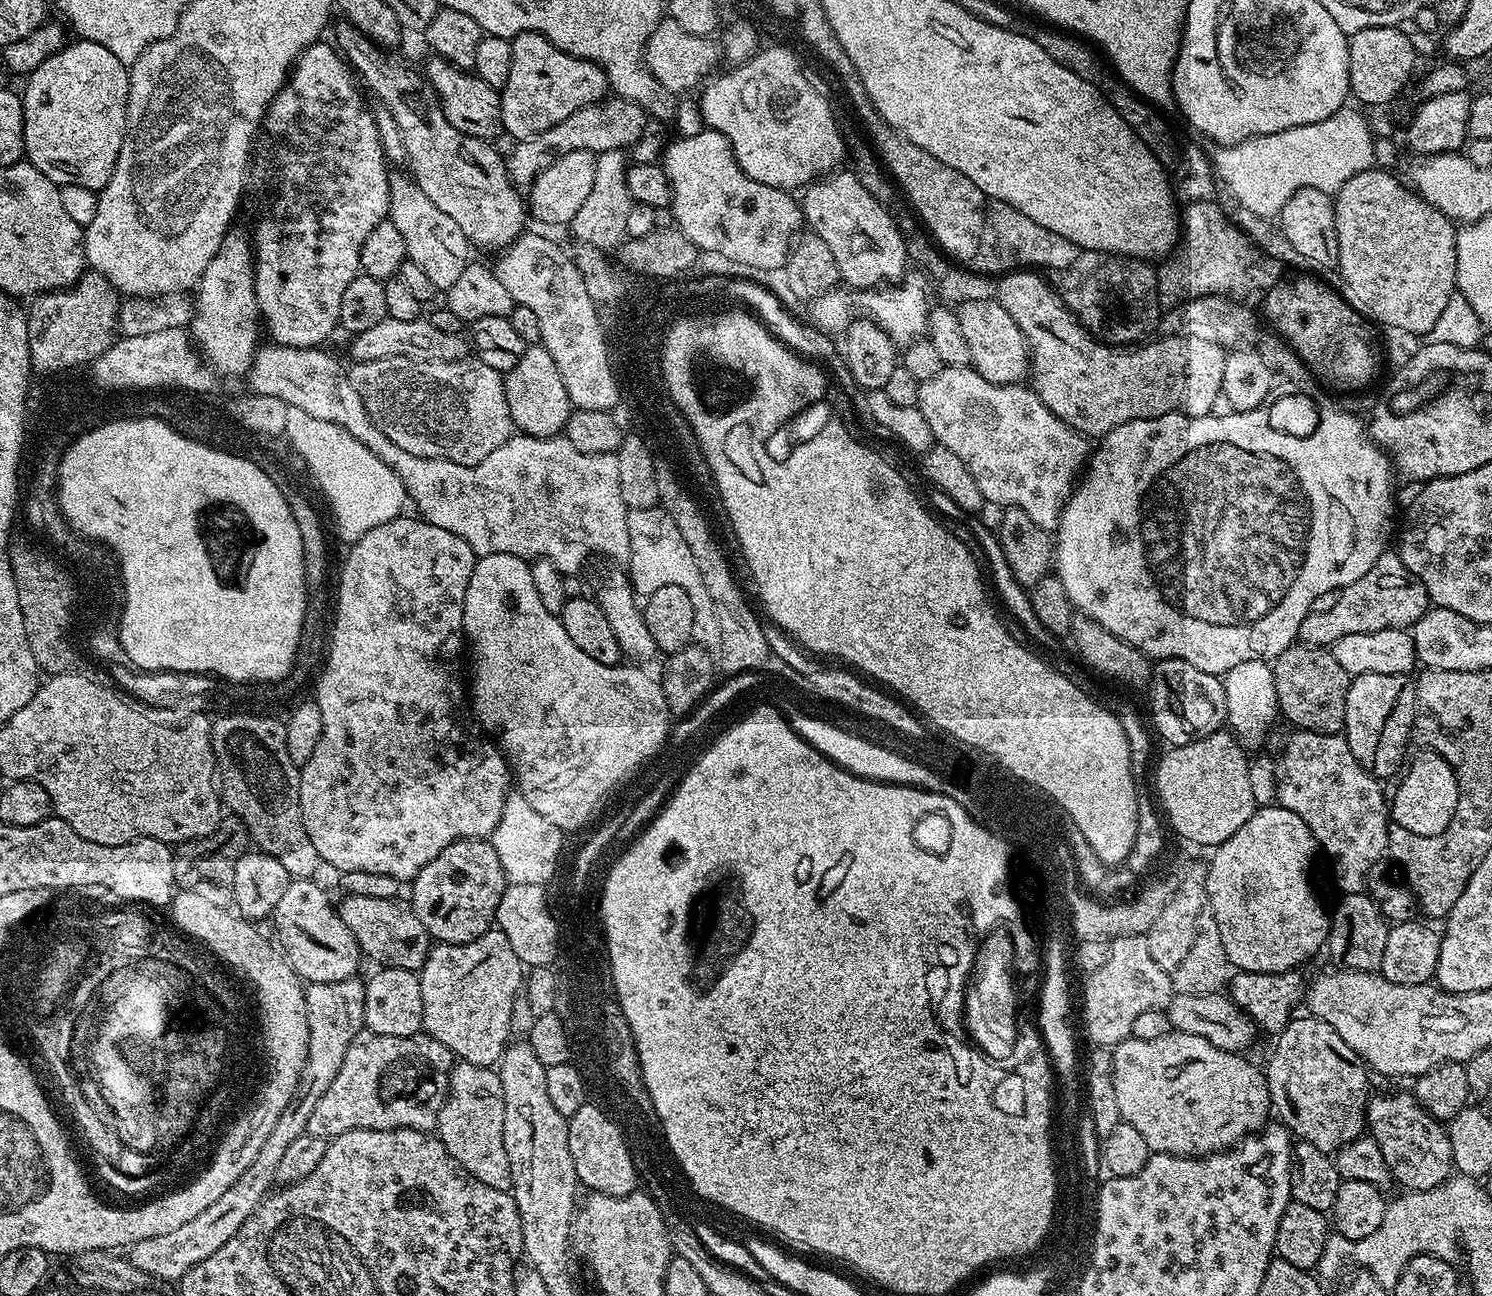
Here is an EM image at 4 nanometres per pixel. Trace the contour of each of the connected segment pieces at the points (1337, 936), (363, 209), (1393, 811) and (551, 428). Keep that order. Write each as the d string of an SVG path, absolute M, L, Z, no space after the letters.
M1346 892L1339 897L1336 909L1331 909L1326 952L1332 955L1333 965L1346 972L1379 973L1382 966L1382 954L1386 951L1386 938L1390 922L1378 910L1378 906L1363 892Z
M317 42L311 44L302 55L297 58L296 63L292 65L292 71L287 80L284 81L283 88L280 93L272 99L268 106L268 114L264 118L262 125L263 131L268 131L268 140L272 143L272 157L269 158L268 164L272 167L272 173L268 176L268 201L264 204L264 220L260 220L256 224L256 236L254 235L254 259L256 262L256 297L258 298L258 306L260 307L260 315L262 317L263 327L268 328L268 332L272 335L271 339L277 344L281 344L283 348L315 348L323 345L324 339L331 334L332 331L337 331L340 322L340 311L342 310L342 294L346 290L346 286L350 286L350 282L354 282L356 276L361 275L360 271L360 255L362 254L362 242L366 242L366 238L370 235L370 230L374 230L374 226L378 226L383 220L388 219L388 203L390 202L390 192L388 186L388 177L390 175L390 165L384 158L384 151L382 150L382 142L378 138L378 126L374 126L374 118L372 117L372 110L369 101L364 101L365 93L362 91L361 85L358 83L357 77L354 75L352 68L347 60L340 54L339 51L331 43Z
M1421 749L1415 754L1412 762L1409 761L1410 768L1403 773L1405 776L1397 786L1393 798L1391 795L1389 815L1399 828L1418 834L1419 837L1436 837L1445 832L1458 806L1456 772L1432 749Z
M529 346L522 354L518 366L504 376L506 402L510 405L512 427L517 433L534 438L561 435L570 418L573 406L562 383L562 374L554 366L554 358L542 346Z

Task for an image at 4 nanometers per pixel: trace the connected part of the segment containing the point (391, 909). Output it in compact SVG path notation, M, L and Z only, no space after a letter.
M341 895L338 911L342 922L354 934L361 953L368 956L380 968L401 968L419 973L430 951L430 937L426 926L418 922L411 903L400 898L362 898Z

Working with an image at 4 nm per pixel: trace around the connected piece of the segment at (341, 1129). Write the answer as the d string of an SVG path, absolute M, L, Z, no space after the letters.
M367 1030L360 1032L350 1042L350 1050L346 1050L346 1058L342 1062L342 1070L338 1070L338 1078L330 1082L330 1090L318 1098L318 1106L314 1106L314 1114L310 1114L307 1135L331 1138L338 1134L346 1134L346 1130L394 1130L409 1128L419 1132L431 1133L439 1122L439 1112L448 1096L448 1080L454 1067L452 1051L433 1036L417 1034L414 1036L383 1036Z

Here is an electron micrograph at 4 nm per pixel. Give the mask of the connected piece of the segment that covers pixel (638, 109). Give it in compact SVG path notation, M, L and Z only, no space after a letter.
M609 95L590 106L582 106L582 110L574 110L570 118L550 126L550 130L542 130L542 134L534 134L519 141L514 151L506 157L508 174L512 177L512 183L517 186L531 185L538 174L546 170L546 166L554 166L558 158L574 154L574 150L597 154L606 150L628 150L631 144L639 142L647 124L650 124L650 117L642 106L618 95Z

